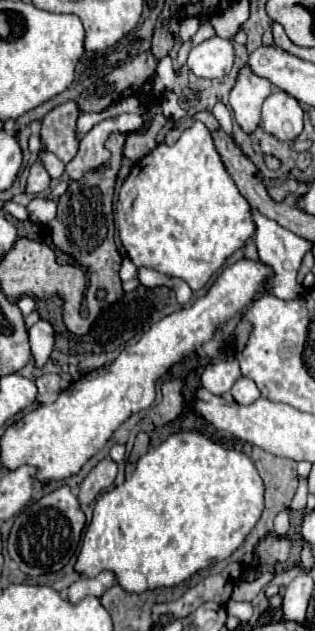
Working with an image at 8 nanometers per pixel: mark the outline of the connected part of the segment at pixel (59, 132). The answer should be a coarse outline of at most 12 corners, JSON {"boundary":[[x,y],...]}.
{"boundary":[[77,102],[53,108],[41,120],[43,146],[63,162],[79,148]]}

